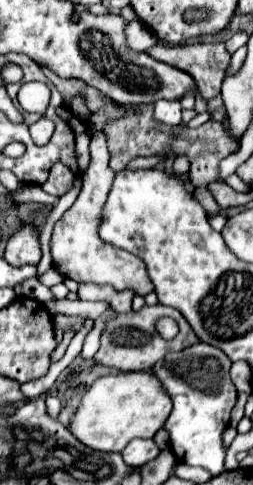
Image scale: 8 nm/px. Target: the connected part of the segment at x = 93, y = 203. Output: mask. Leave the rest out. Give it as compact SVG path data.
M94 131L92 133L92 143L90 143L90 173L82 175L82 191L76 199L76 203L56 221L52 239L50 239L50 253L52 253L52 265L54 269L78 283L96 283L96 285L114 285L116 289L130 289L138 295L146 295L154 289L146 265L140 257L118 249L110 243L104 243L98 235L98 227L102 221L102 209L104 209L104 199L108 197L110 185L114 171L108 167L108 149L104 141L104 133Z

